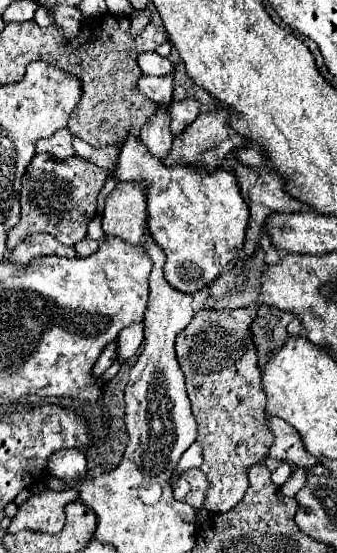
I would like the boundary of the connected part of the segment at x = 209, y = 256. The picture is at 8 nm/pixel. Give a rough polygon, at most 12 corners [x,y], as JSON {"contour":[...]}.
{"contour":[[141,137],[114,174],[147,186],[173,289],[235,263],[249,207],[229,171],[167,167]]}

